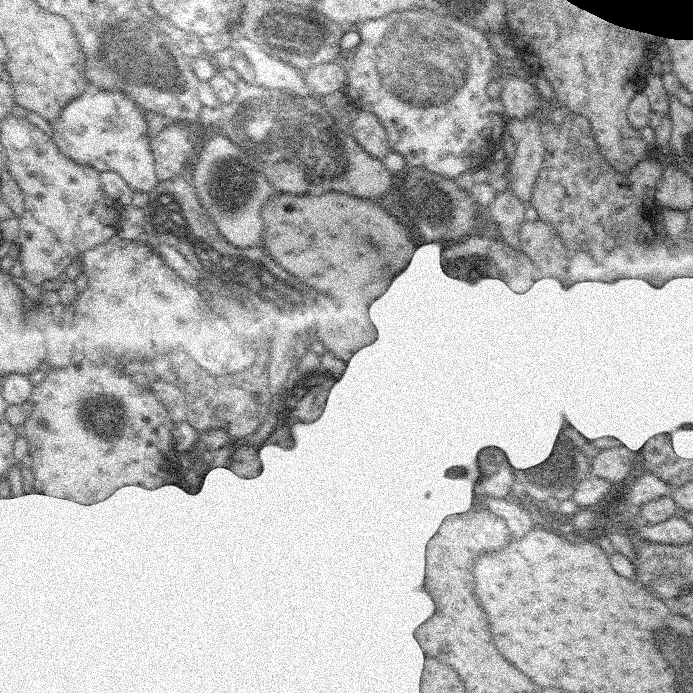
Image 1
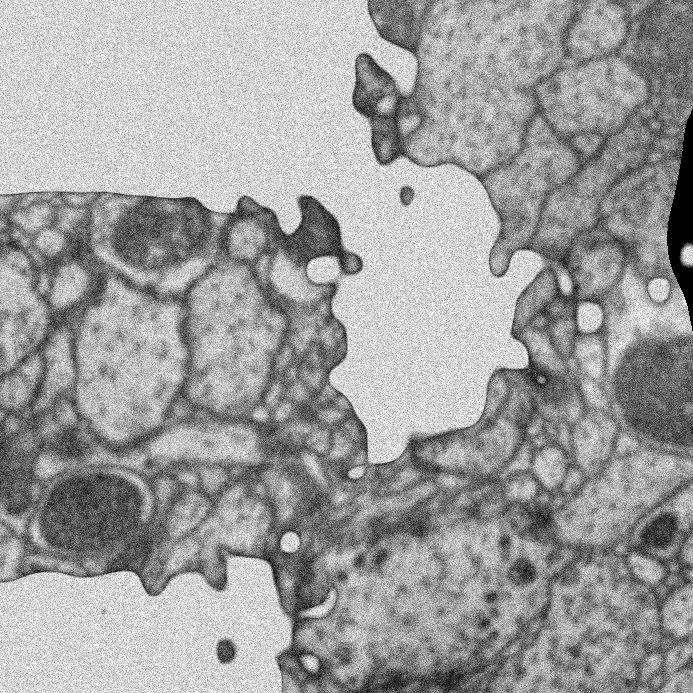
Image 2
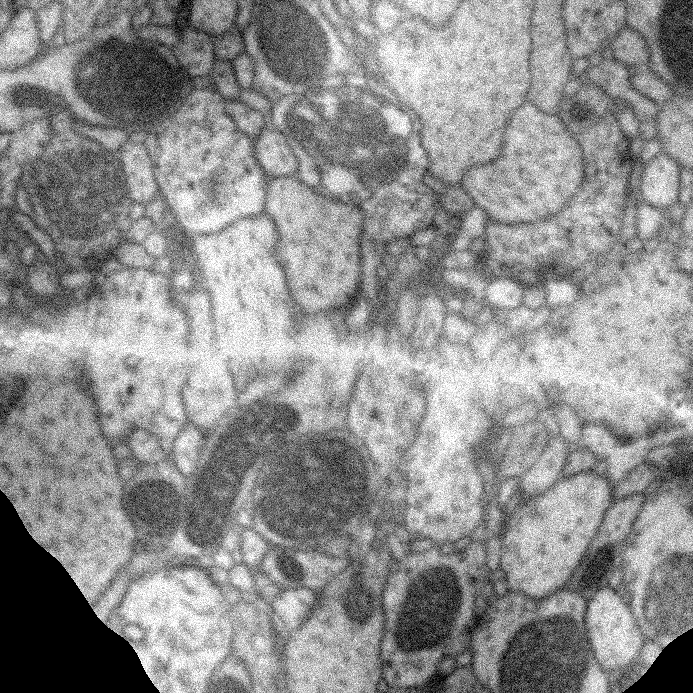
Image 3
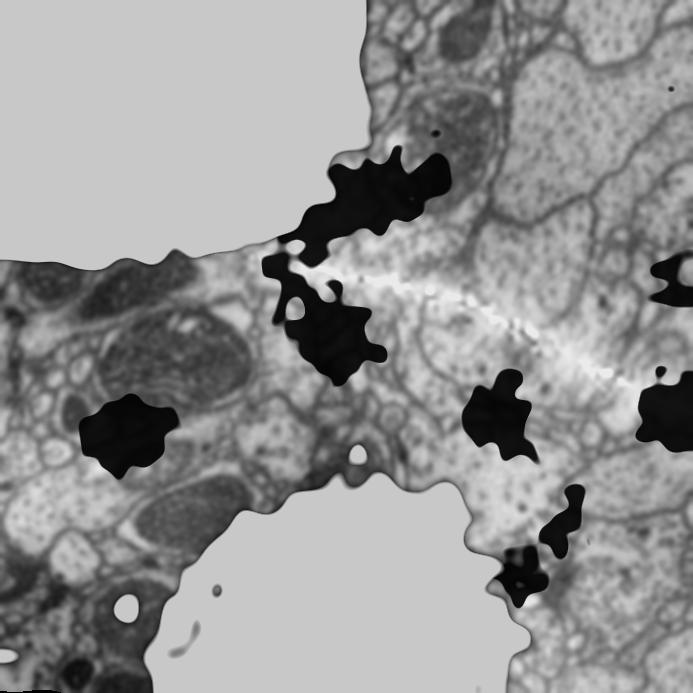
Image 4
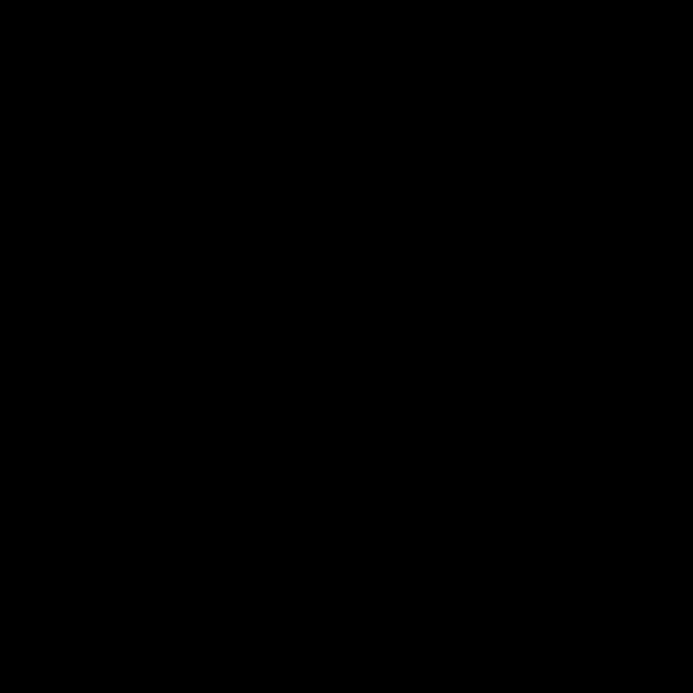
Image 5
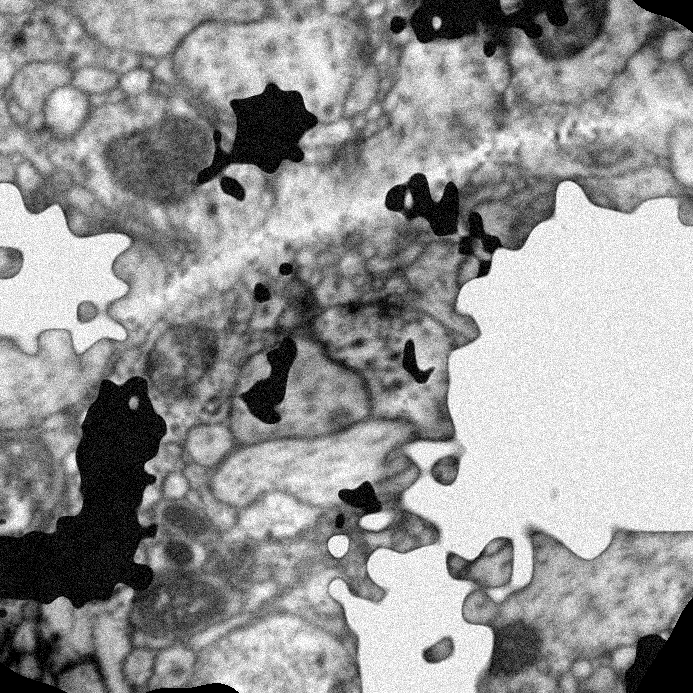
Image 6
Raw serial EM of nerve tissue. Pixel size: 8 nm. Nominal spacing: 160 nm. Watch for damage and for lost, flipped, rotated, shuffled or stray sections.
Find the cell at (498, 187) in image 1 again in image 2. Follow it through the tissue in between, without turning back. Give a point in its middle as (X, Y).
(38, 217)

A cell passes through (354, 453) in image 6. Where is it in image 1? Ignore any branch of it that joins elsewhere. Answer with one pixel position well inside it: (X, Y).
(351, 247)

